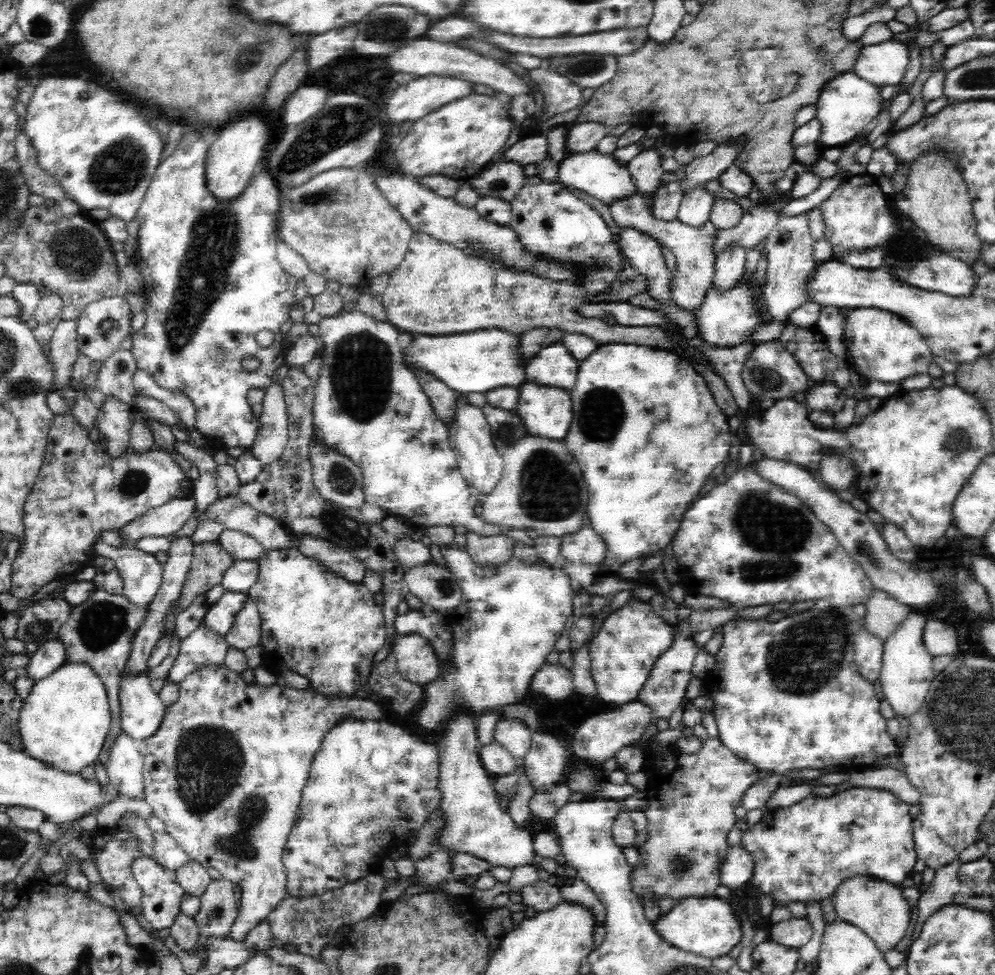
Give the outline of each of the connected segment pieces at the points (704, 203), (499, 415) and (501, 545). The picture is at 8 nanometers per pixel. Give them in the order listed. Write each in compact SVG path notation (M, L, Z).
M704 187L686 193L680 203L677 219L696 229L704 226L713 207L712 195Z
M488 404L480 408L480 411L486 424L490 425L490 439L501 454L527 435L522 419L513 411L503 411L500 407L494 408Z
M466 533L467 552L471 560L482 567L494 567L513 557L512 538L506 535L486 536Z

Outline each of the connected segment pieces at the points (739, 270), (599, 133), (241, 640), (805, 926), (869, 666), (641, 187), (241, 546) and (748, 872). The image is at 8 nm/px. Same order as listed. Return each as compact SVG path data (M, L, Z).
M730 247L723 250L716 258L712 286L719 291L730 291L744 274L746 253L742 247Z
M578 122L566 133L568 153L584 153L596 149L608 128L599 122Z
M247 597L242 608L236 612L235 622L225 635L229 647L244 651L250 646L259 646L261 640L261 620L256 603Z
M795 917L770 925L768 932L770 941L793 949L804 946L813 935L811 920Z
M856 627L854 637L856 668L866 681L873 684L880 678L883 657L882 640L861 627Z
M643 150L626 165L640 196L650 198L662 186L660 176L664 171L660 160L656 150Z
M223 530L218 541L221 548L231 555L233 562L257 561L265 552L260 542L236 530Z
M740 845L730 847L728 854L720 862L719 885L724 885L731 890L739 889L748 883L752 876L752 857Z

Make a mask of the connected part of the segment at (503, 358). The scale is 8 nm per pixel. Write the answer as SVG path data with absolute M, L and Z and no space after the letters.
M489 327L486 331L471 331L453 335L412 335L403 354L408 369L430 373L458 394L498 389L500 386L520 388L526 381L525 365L518 351L518 335Z

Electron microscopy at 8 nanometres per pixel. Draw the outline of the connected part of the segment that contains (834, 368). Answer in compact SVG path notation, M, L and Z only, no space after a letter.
M787 323L779 341L803 367L810 382L834 383L840 389L851 383L845 362L830 352L826 339L815 328L805 329Z

